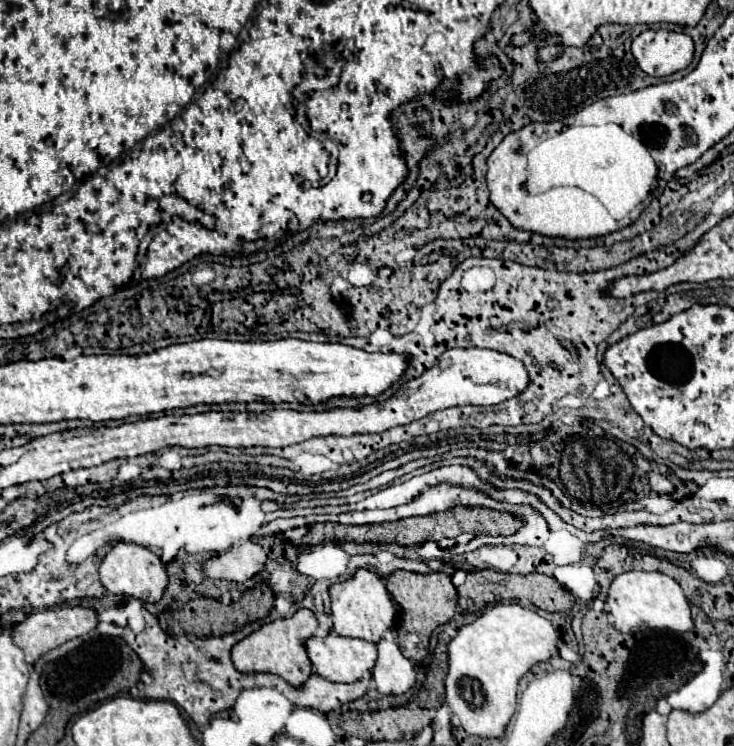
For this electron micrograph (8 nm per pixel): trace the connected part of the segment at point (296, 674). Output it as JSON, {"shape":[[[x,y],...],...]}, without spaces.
{"shape":[[[300,609],[290,619],[278,619],[254,631],[232,649],[232,661],[242,673],[276,673],[290,685],[304,685],[312,675],[312,663],[306,655],[306,639],[316,635],[318,621],[310,609]]]}

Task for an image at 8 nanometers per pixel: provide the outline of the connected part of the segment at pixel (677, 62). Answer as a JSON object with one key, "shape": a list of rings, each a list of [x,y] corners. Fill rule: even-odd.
{"shape":[[[648,29],[632,41],[632,55],[650,77],[666,77],[690,65],[694,43],[684,33]]]}

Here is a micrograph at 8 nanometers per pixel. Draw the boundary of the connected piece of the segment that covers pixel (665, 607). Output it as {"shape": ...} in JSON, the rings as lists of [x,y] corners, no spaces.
{"shape":[[[628,571],[618,575],[610,585],[606,607],[606,611],[614,619],[614,627],[622,633],[636,633],[646,629],[670,629],[676,633],[684,633],[694,627],[690,603],[684,597],[682,587],[672,577],[658,571]]]}

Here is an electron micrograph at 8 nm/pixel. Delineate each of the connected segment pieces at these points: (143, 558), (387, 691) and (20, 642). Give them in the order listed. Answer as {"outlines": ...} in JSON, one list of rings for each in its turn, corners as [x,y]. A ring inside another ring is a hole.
{"outlines":[[[[116,543],[110,553],[102,559],[102,565],[98,569],[100,583],[110,595],[124,595],[124,597],[136,597],[142,603],[158,603],[166,591],[168,577],[164,563],[160,557],[150,553],[146,547],[134,545],[134,543]]],[[[384,637],[378,643],[378,661],[372,677],[384,695],[402,695],[414,687],[416,671],[392,637]]],[[[56,607],[56,609],[44,609],[40,613],[32,613],[28,615],[26,623],[18,625],[12,629],[12,641],[14,645],[18,645],[24,651],[24,659],[26,663],[34,665],[42,655],[46,655],[48,651],[60,647],[62,643],[80,637],[88,631],[92,631],[98,625],[98,615],[94,609],[86,609],[86,607]]]]}

